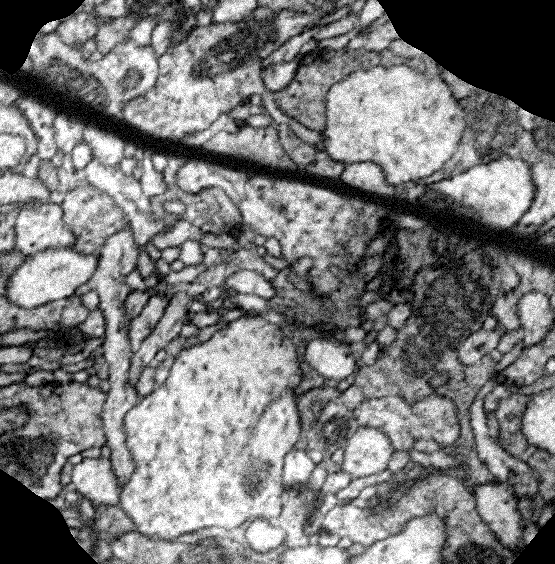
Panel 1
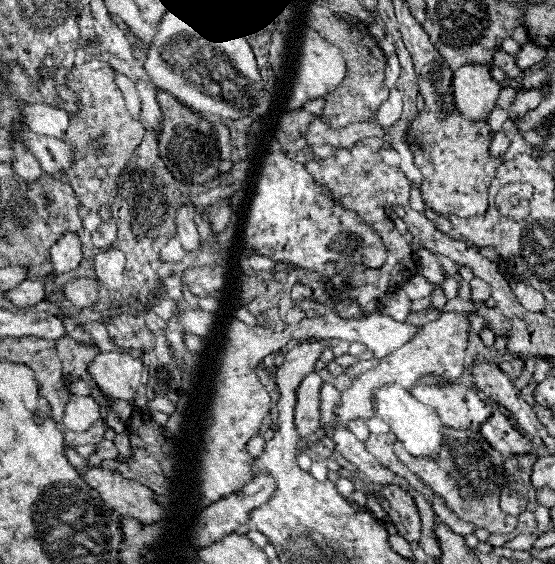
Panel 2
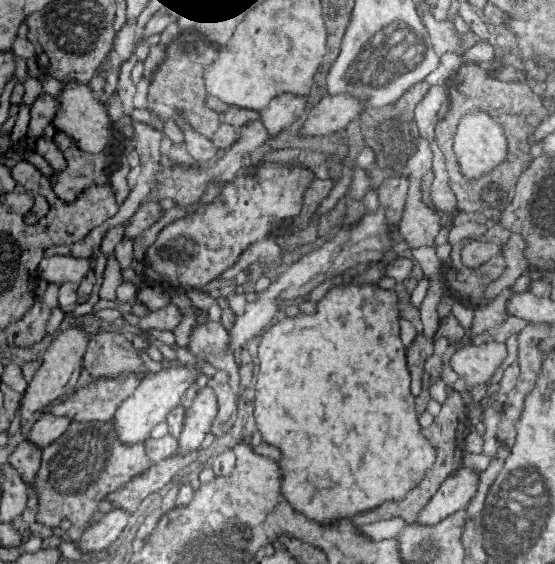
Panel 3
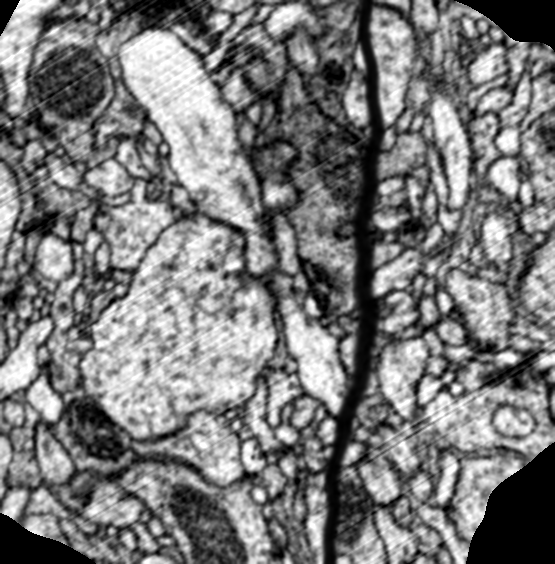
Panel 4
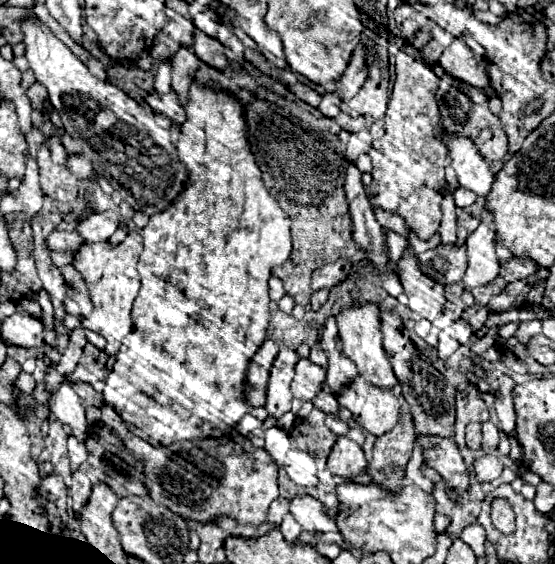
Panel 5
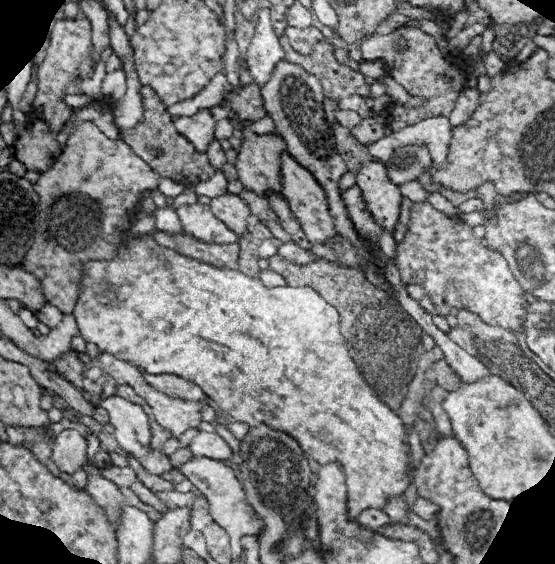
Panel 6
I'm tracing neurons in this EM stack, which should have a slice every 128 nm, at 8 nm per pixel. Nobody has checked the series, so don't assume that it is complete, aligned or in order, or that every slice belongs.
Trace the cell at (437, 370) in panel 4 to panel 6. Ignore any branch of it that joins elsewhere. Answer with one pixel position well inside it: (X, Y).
(356, 102)

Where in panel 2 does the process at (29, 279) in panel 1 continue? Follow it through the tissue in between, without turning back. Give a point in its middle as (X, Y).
(416, 426)

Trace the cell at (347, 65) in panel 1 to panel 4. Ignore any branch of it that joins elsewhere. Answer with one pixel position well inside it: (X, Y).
(408, 150)

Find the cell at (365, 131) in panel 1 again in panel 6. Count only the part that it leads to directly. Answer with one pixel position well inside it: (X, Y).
(512, 455)

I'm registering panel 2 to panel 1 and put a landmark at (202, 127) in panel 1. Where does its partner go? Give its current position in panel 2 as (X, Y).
(429, 190)

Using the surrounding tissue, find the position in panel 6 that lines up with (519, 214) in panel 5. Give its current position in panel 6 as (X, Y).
(491, 147)

